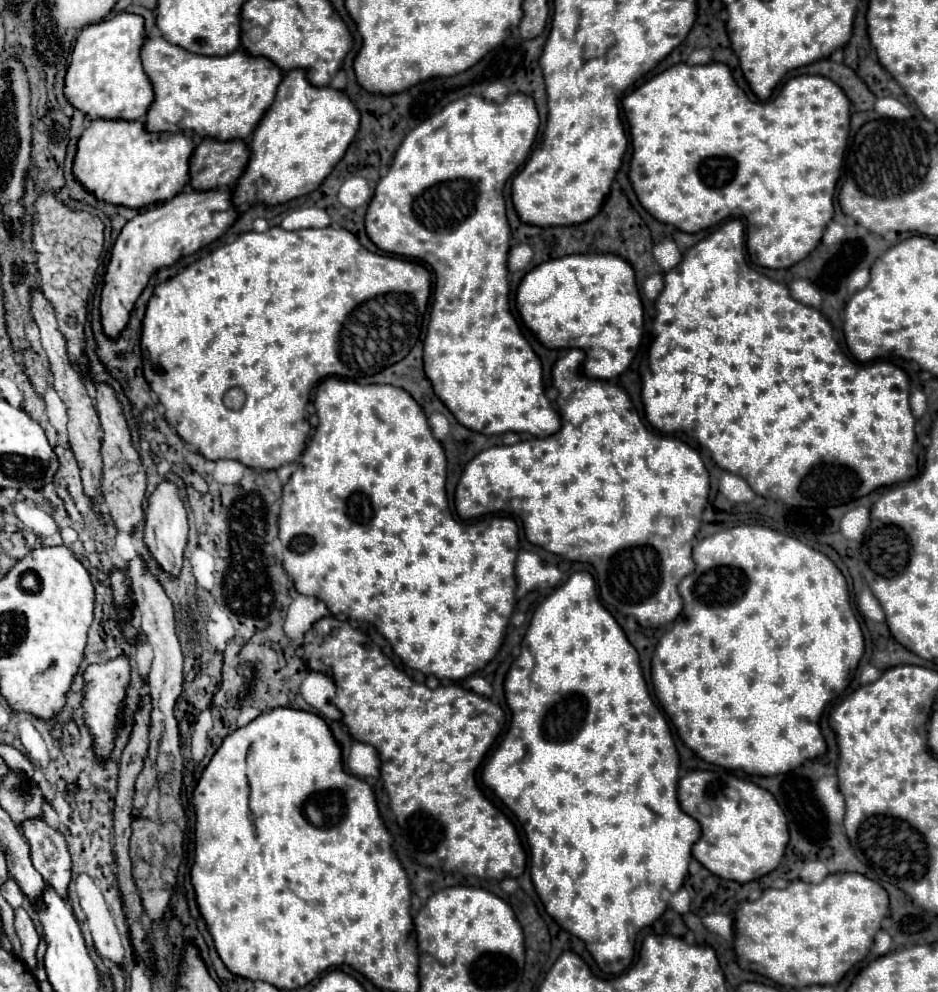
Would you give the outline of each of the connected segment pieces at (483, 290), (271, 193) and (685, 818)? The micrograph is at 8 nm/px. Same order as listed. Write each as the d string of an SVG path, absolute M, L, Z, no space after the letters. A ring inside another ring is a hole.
M511 93L507 95L507 99L503 103L495 103L495 101L485 101L479 95L465 95L453 103L449 103L447 107L443 107L435 117L429 117L427 121L419 123L415 129L409 131L409 135L403 139L401 147L395 153L395 159L389 167L389 173L377 183L375 195L369 203L367 209L367 217L365 217L365 229L367 235L371 237L371 241L387 251L387 253L399 253L405 257L413 257L419 261L425 261L433 271L435 271L435 299L433 299L433 309L431 309L431 321L427 327L427 339L425 339L425 347L423 347L423 363L425 363L425 373L429 377L429 381L433 383L433 389L437 393L437 397L449 407L449 411L455 415L455 419L465 425L467 429L485 433L485 435L501 435L507 431L515 431L515 433L531 433L535 437L547 437L551 433L559 431L561 425L561 417L557 411L553 411L551 401L545 397L543 391L543 369L541 369L541 361L535 355L535 351L531 349L529 341L525 339L517 319L511 313L509 307L509 269L507 269L507 255L509 255L509 247L511 247L511 229L509 229L509 221L505 215L505 197L503 197L503 188L507 180L512 177L521 165L527 161L531 147L535 143L535 135L539 131L539 113L535 107L535 101L531 95L525 93Z
M303 69L289 71L277 89L273 105L255 129L253 143L249 143L251 159L235 187L239 189L239 205L247 201L279 205L315 191L345 155L359 121L359 109L343 91L311 85Z
M587 571L573 573L553 595L545 599L533 613L531 625L527 635L521 643L521 655L513 661L507 679L505 679L505 695L511 707L511 727L501 741L501 745L489 755L483 767L483 783L495 791L495 795L517 815L519 823L523 825L529 849L531 849L531 879L535 889L547 909L547 913L569 933L577 935L585 941L589 953L597 961L599 969L607 975L621 973L629 967L635 955L635 937L637 933L657 921L667 903L661 901L659 891L669 889L671 893L679 891L689 869L691 861L691 847L701 837L701 825L687 815L677 799L677 783L679 783L679 753L675 741L671 737L669 723L665 715L659 711L655 713L655 705L647 693L643 671L639 665L639 655L635 647L627 641L621 625L615 617L601 605L593 575Z

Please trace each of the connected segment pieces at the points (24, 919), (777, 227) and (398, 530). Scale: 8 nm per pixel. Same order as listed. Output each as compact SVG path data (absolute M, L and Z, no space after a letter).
M19 907L15 911L15 929L17 929L17 935L21 939L21 959L25 961L25 965L29 969L35 969L37 967L35 951L37 951L37 945L39 945L41 937L35 931L33 919L31 919L31 915L25 907Z
M679 63L679 65L659 73L645 85L637 87L631 95L627 95L623 99L623 105L627 105L627 109L631 113L629 127L631 127L631 137L633 137L633 159L631 159L629 179L633 183L633 189L637 193L641 205L657 221L675 225L677 229L681 229L685 233L697 233L723 219L741 217L747 221L747 227L749 227L746 248L751 261L769 269L787 269L787 267L799 263L801 259L805 259L819 245L827 223L833 219L833 195L835 195L835 187L837 187L837 179L839 179L839 171L841 171L841 163L843 163L843 151L847 145L849 121L851 121L851 113L849 113L851 103L849 103L845 91L837 83L833 83L831 79L827 79L823 75L799 75L799 77L789 79L777 97L763 101L763 103L755 103L737 85L737 81L733 79L733 73L727 65L723 65L723 63L709 63L709 65Z
M327 377L315 393L315 409L319 417L319 425L315 435L311 437L297 471L291 475L289 483L283 487L281 497L281 513L279 513L279 539L283 545L283 565L287 573L295 579L295 587L303 595L313 595L325 601L333 615L345 613L351 619L367 621L377 627L377 631L389 639L393 651L403 659L405 665L417 669L425 675L435 675L437 679L461 681L471 673L483 669L489 659L495 657L503 643L505 627L513 613L515 603L515 559L517 559L518 527L508 517L491 516L476 521L460 521L451 519L453 513L445 495L447 481L447 457L441 443L433 437L427 417L419 403L401 387L393 385L359 385L353 381L345 381L339 377Z

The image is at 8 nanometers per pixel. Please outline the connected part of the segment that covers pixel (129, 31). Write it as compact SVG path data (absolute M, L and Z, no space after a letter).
M119 13L113 19L87 25L75 43L65 75L65 95L71 105L89 119L145 119L155 93L139 57L143 41L145 19L135 13Z

